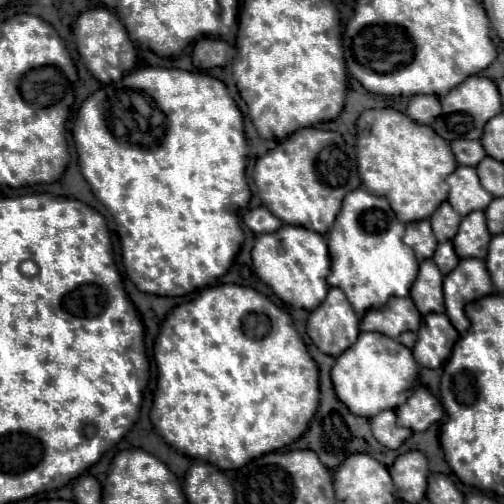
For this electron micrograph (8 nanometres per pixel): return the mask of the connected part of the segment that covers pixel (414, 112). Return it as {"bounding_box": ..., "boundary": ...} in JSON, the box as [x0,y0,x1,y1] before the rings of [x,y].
{"bounding_box":[406,94,440,124],"boundary":[[[416,94],[416,98],[410,98],[406,114],[420,124],[432,124],[440,116],[440,102],[436,96]]]}

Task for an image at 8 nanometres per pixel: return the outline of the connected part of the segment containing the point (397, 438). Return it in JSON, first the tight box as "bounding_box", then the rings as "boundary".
{"bounding_box":[370,410,412,450],"boundary":[[[384,410],[380,414],[376,414],[376,418],[370,420],[370,426],[372,426],[372,432],[374,432],[374,438],[390,448],[390,450],[396,450],[400,448],[400,444],[412,436],[412,430],[404,428],[404,426],[398,426],[396,422],[396,412],[394,410]]]}

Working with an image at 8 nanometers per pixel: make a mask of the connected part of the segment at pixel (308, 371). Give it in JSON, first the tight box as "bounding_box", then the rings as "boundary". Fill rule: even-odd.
{"bounding_box":[144,284,318,470],"boundary":[[[217,284],[200,290],[194,300],[176,306],[166,318],[172,318],[172,320],[169,320],[170,322],[167,322],[162,328],[156,342],[152,342],[152,346],[144,348],[144,354],[148,360],[148,370],[152,372],[152,380],[156,382],[156,394],[154,394],[152,410],[150,410],[150,420],[156,426],[158,434],[174,450],[178,450],[190,458],[200,458],[204,462],[212,462],[212,466],[216,466],[220,470],[236,470],[236,468],[246,466],[250,460],[254,460],[262,454],[268,454],[268,452],[274,452],[274,450],[280,450],[280,448],[292,444],[294,440],[298,440],[304,434],[304,430],[308,428],[308,422],[312,420],[312,416],[318,408],[318,366],[312,356],[308,354],[300,334],[296,332],[290,314],[276,308],[266,296],[262,296],[254,288],[238,284]],[[246,312],[248,312],[248,336],[244,332]],[[260,346],[262,346],[262,372],[260,372],[260,366],[256,366],[256,362],[260,362],[258,360]]]}

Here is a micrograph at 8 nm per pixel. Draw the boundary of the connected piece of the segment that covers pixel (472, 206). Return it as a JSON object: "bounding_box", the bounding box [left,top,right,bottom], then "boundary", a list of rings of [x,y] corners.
{"bounding_box":[446,166,494,216],"boundary":[[[458,166],[446,182],[450,186],[448,202],[460,216],[468,216],[474,210],[486,210],[494,198],[480,186],[478,174],[470,166]]]}

